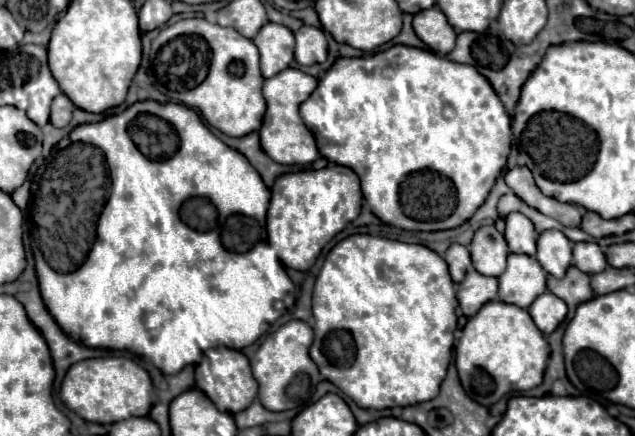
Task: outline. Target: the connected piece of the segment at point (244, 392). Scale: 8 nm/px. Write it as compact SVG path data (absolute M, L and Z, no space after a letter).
M224 346L210 350L208 354L204 354L204 360L195 366L194 374L196 388L202 390L216 404L220 412L228 412L228 414L242 412L242 408L248 408L256 398L258 384L252 378L248 358L238 350L228 350Z

